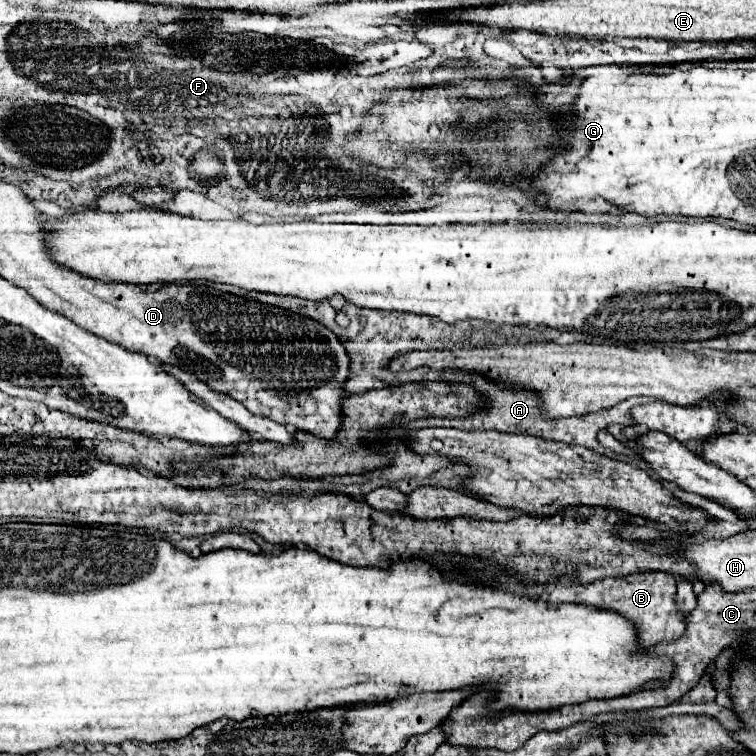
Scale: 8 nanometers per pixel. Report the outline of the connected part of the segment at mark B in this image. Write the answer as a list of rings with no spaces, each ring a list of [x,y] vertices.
[[[639,572],[621,578],[603,578],[591,584],[575,584],[571,578],[561,578],[549,592],[549,604],[587,604],[599,610],[611,610],[623,614],[627,620],[635,622],[639,652],[661,644],[675,642],[685,632],[685,616],[677,612],[675,600],[675,578],[665,572]]]

